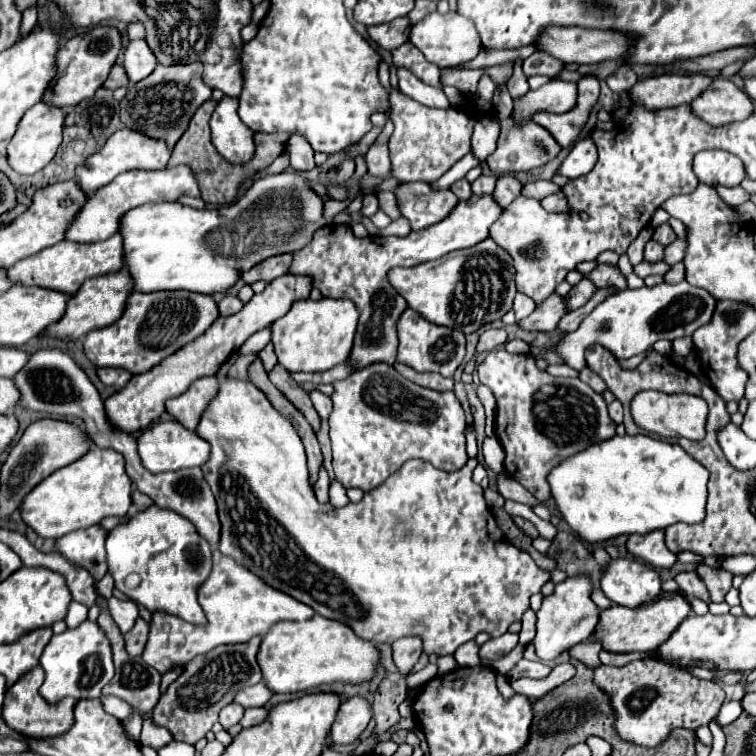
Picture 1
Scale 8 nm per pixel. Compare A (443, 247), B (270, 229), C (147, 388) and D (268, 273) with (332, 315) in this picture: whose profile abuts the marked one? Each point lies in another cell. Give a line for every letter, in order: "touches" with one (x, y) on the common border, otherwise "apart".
A: touches (357, 320)
B: apart
C: touches (288, 310)
D: apart

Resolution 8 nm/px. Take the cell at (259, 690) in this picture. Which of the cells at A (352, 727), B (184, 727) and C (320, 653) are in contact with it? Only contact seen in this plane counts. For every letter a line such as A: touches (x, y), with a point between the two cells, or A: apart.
A: apart
B: touches (246, 688)
C: touches (268, 687)

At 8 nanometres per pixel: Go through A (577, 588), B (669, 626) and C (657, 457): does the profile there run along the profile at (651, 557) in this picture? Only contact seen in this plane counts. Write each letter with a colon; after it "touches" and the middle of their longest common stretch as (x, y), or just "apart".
A: apart
B: apart
C: touches (648, 532)

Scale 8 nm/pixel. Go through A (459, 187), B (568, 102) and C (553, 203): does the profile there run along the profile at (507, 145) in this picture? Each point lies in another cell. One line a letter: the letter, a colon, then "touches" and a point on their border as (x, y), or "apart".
A: apart
B: touches (520, 120)
C: apart

